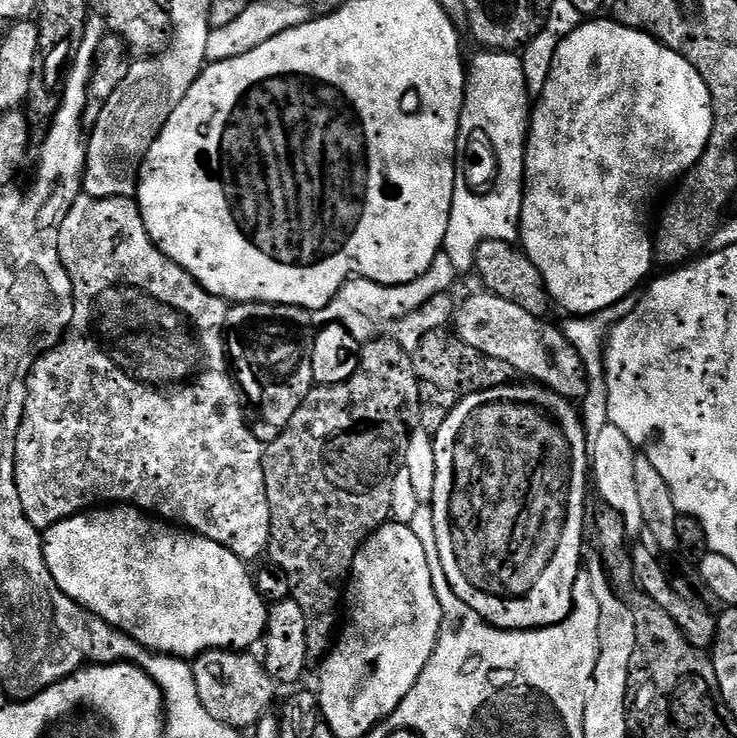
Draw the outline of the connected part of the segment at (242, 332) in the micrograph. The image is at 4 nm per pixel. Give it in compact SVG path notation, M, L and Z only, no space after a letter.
M233 303L226 314L224 323L226 333L226 352L238 381L239 391L243 399L256 407L256 424L251 425L254 438L267 446L273 444L280 436L280 431L294 418L298 406L312 392L312 341L314 324L309 313L303 308L295 308L289 304L237 304Z

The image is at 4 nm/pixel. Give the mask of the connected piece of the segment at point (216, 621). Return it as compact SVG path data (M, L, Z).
M100 506L95 510L79 512L77 516L71 516L68 520L59 520L53 528L43 533L44 557L46 566L58 582L58 586L67 596L80 605L81 609L87 610L98 620L105 622L120 632L125 632L131 640L136 640L150 652L158 652L166 656L181 658L195 658L203 652L217 650L248 650L251 644L260 644L268 626L269 605L260 597L256 589L256 581L253 573L248 573L249 565L239 560L234 553L226 550L218 542L214 542L205 536L198 536L191 530L185 530L180 526L173 526L151 514L145 514L138 508L131 506Z

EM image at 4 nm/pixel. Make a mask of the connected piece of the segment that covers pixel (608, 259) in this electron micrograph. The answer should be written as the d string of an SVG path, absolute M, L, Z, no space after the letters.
M592 18L581 23L558 46L558 54L554 54L554 66L550 66L550 78L546 78L546 90L542 90L531 109L531 123L524 146L524 201L520 215L519 243L530 262L538 266L538 274L542 274L549 297L555 303L557 300L572 316L594 316L629 299L633 295L632 291L636 287L639 289L649 279L648 271L654 268L654 232L650 224L648 228L648 211L652 208L652 199L667 184L675 185L684 173L694 167L698 158L702 158L714 126L712 95L706 82L702 82L702 74L698 74L690 61L650 34L622 26L611 18L600 19Z

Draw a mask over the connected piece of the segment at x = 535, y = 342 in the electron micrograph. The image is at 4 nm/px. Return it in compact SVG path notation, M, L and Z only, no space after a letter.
M480 290L477 296L472 296L469 300L460 300L456 305L454 313L454 331L458 339L466 342L473 353L480 354L484 351L492 360L501 360L504 364L509 364L516 372L521 372L521 377L535 382L537 385L546 387L559 396L564 396L573 402L579 401L588 393L588 380L584 377L584 367L582 358L578 358L578 350L570 346L570 342L564 337L563 331L552 324L547 324L547 319L526 314L522 306L514 306L514 302L506 302L506 298L498 298L487 290Z

